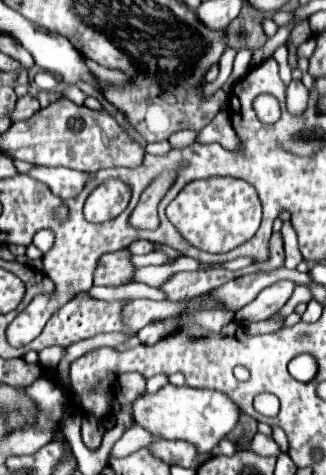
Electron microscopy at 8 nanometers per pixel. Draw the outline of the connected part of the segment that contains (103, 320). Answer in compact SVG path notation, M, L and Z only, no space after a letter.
M87 292L77 294L71 302L67 302L63 308L59 308L51 318L49 324L43 328L41 336L32 343L32 350L41 352L45 346L71 346L79 340L103 334L103 332L125 332L125 334L135 334L131 328L121 324L121 310L123 302L103 302L103 300L91 300Z

